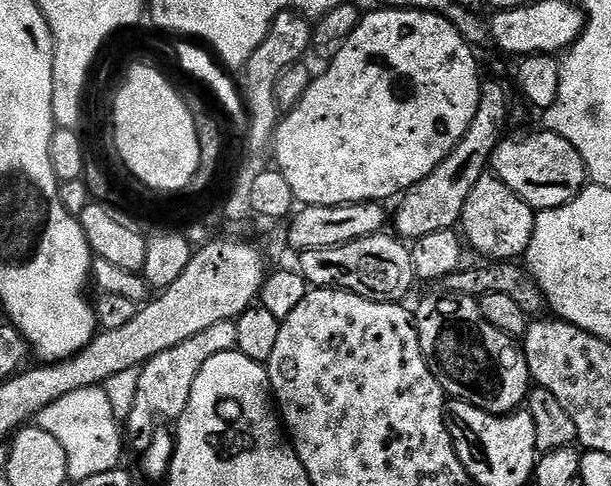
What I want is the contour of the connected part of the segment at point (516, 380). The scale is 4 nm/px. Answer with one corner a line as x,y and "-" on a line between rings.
439,294
428,295
421,301
418,326
425,352
430,353
446,380
447,394
495,415
521,410
534,387
523,346
513,336
490,325
477,296

